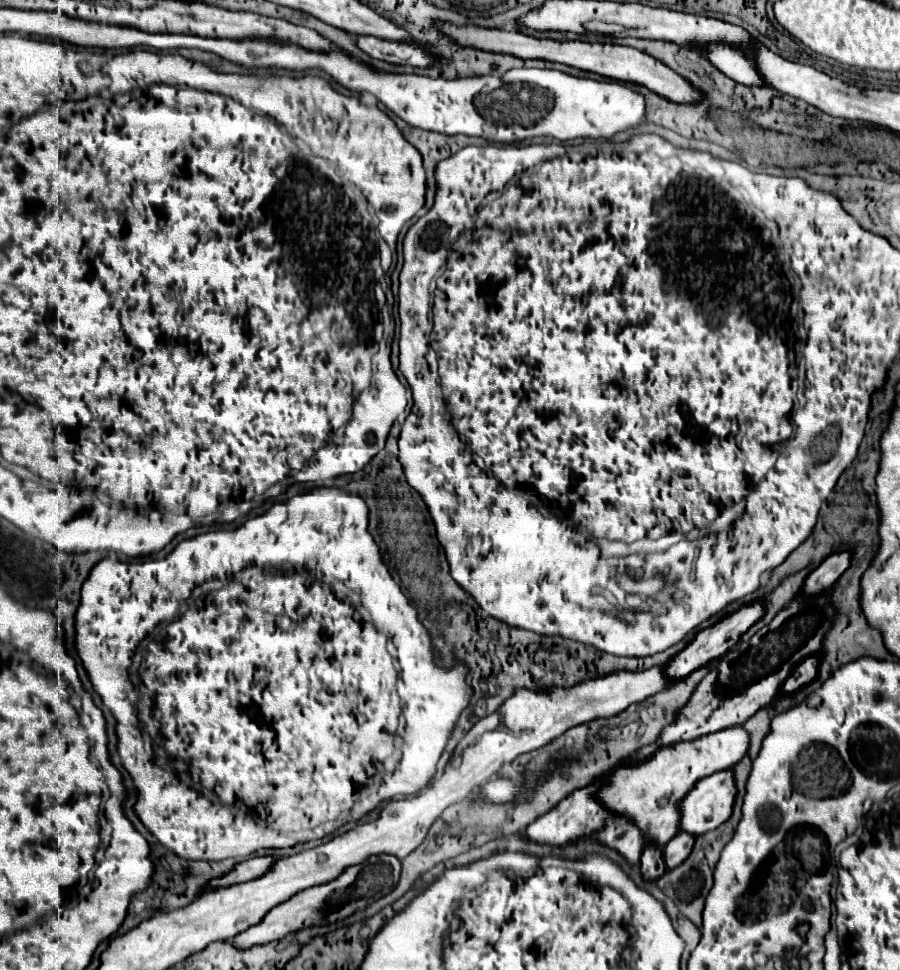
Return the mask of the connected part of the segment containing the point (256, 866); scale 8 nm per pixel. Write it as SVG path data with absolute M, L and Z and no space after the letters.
M258 855L258 857L250 857L250 859L246 859L246 861L240 861L240 863L236 863L236 867L234 867L228 875L216 879L216 881L212 883L212 889L224 887L224 885L242 883L242 881L258 879L258 877L262 877L264 873L268 873L274 863L276 863L276 859L270 857L270 855L262 855L262 857Z

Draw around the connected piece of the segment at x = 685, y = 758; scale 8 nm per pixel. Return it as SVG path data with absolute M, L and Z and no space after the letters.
M742 727L724 729L712 735L704 735L692 743L678 743L676 747L664 747L648 763L616 769L606 777L598 791L598 799L618 815L630 817L644 829L644 837L656 839L664 847L680 831L680 803L692 791L692 787L718 771L734 767L748 755L750 737Z

